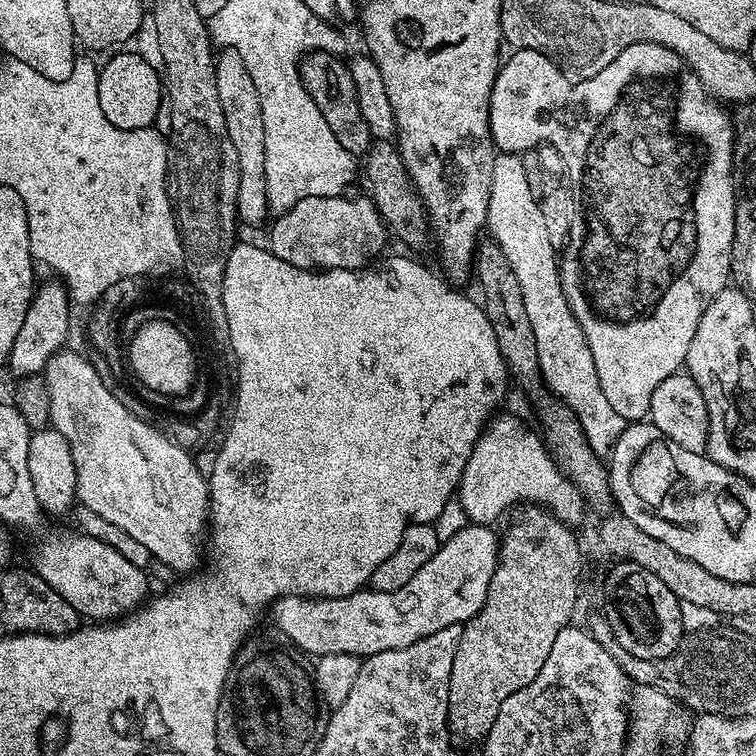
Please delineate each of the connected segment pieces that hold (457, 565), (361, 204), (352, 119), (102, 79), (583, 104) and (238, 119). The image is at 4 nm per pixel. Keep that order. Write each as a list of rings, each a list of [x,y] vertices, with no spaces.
[[[468,522],[464,528],[441,543],[434,558],[402,586],[402,590],[393,592],[373,592],[361,590],[342,598],[309,598],[306,596],[282,596],[271,605],[272,620],[276,628],[301,653],[312,658],[326,654],[354,654],[358,657],[382,654],[386,650],[402,650],[406,646],[414,646],[414,642],[422,642],[422,638],[430,638],[430,634],[438,634],[438,630],[446,630],[446,626],[461,626],[468,623],[486,602],[486,590],[490,590],[490,578],[494,578],[494,570],[500,561],[501,537],[495,527],[486,524]]]
[[[348,194],[302,198],[302,202],[290,206],[290,210],[279,213],[275,219],[271,221],[272,233],[266,244],[282,262],[290,262],[290,266],[316,270],[363,268],[371,265],[384,248],[386,225],[375,202],[367,195],[353,200]]]
[[[309,52],[299,65],[300,81],[306,94],[314,98],[314,106],[318,106],[322,118],[326,118],[326,123],[330,125],[334,138],[338,138],[342,150],[346,150],[354,158],[363,157],[373,142],[373,136],[370,127],[363,121],[349,65],[340,56],[332,56],[329,52]]]
[[[135,51],[114,55],[97,73],[98,98],[103,116],[119,129],[144,129],[151,127],[164,100],[164,86],[159,71],[151,68]]]
[[[642,42],[626,46],[626,50],[622,50],[622,54],[618,54],[618,58],[614,58],[614,62],[610,62],[608,66],[594,74],[593,76],[585,76],[577,79],[575,82],[566,82],[566,78],[560,73],[560,68],[546,54],[542,54],[538,50],[526,50],[525,48],[515,49],[511,53],[513,56],[503,61],[500,65],[500,73],[496,76],[494,82],[494,90],[490,94],[490,130],[492,131],[492,143],[496,145],[500,152],[514,152],[517,154],[527,153],[529,150],[535,150],[541,144],[548,144],[554,150],[558,150],[558,154],[562,154],[562,162],[565,163],[567,179],[577,186],[583,196],[582,207],[584,210],[584,219],[586,221],[586,230],[579,230],[574,235],[572,240],[567,241],[563,245],[562,251],[566,254],[564,262],[559,265],[560,281],[562,282],[562,290],[566,294],[566,302],[570,304],[570,310],[574,310],[574,318],[578,318],[578,326],[582,326],[582,334],[586,334],[586,342],[590,346],[590,354],[594,354],[594,370],[597,371],[598,386],[602,390],[602,394],[606,394],[606,402],[610,402],[610,410],[614,410],[614,414],[618,414],[625,422],[640,422],[645,419],[650,413],[650,398],[652,391],[656,388],[658,382],[665,380],[667,376],[677,375],[685,367],[684,359],[690,350],[690,342],[694,339],[694,334],[698,330],[698,322],[702,318],[702,314],[706,310],[706,306],[710,306],[710,302],[724,288],[729,287],[730,277],[732,276],[732,243],[734,242],[734,222],[736,221],[736,180],[732,176],[732,155],[734,154],[734,146],[736,145],[736,129],[734,127],[734,116],[731,111],[727,112],[725,105],[717,100],[712,93],[706,90],[706,86],[702,86],[702,82],[698,78],[698,74],[694,74],[691,68],[688,67],[686,61],[678,54],[674,54],[674,50],[666,50],[666,46],[658,46],[654,42]]]
[[[225,48],[216,56],[216,77],[222,115],[226,117],[226,131],[230,134],[230,142],[234,142],[234,150],[238,150],[240,177],[236,215],[243,223],[245,220],[248,224],[260,224],[270,216],[266,194],[266,122],[262,122],[262,98],[238,50]]]

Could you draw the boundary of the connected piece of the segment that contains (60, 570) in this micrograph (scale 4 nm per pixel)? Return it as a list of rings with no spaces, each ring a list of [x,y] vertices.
[[[52,528],[36,540],[36,553],[33,554],[34,571],[50,586],[58,590],[74,610],[88,622],[111,622],[136,611],[149,599],[148,572],[134,566],[114,546],[98,542],[98,538],[85,532],[68,528]]]

